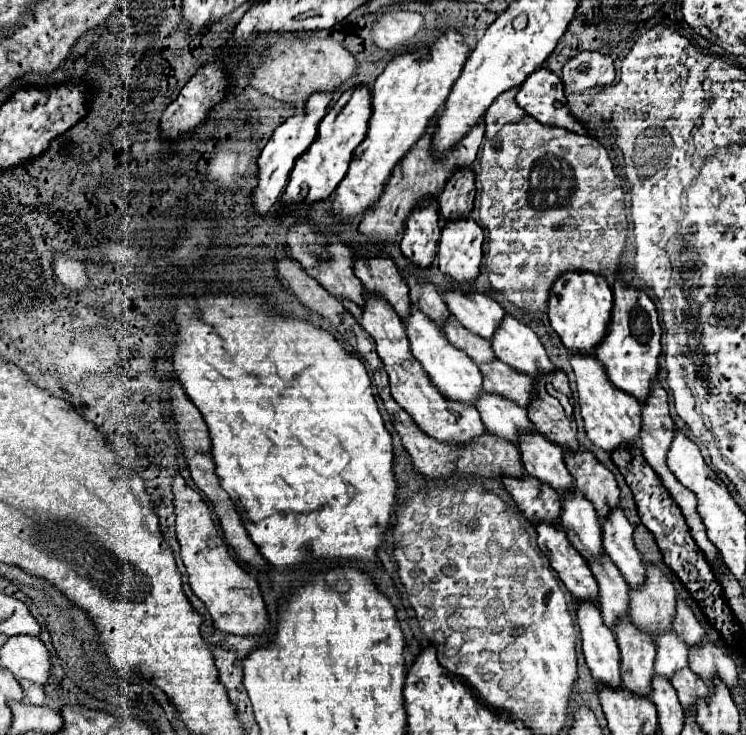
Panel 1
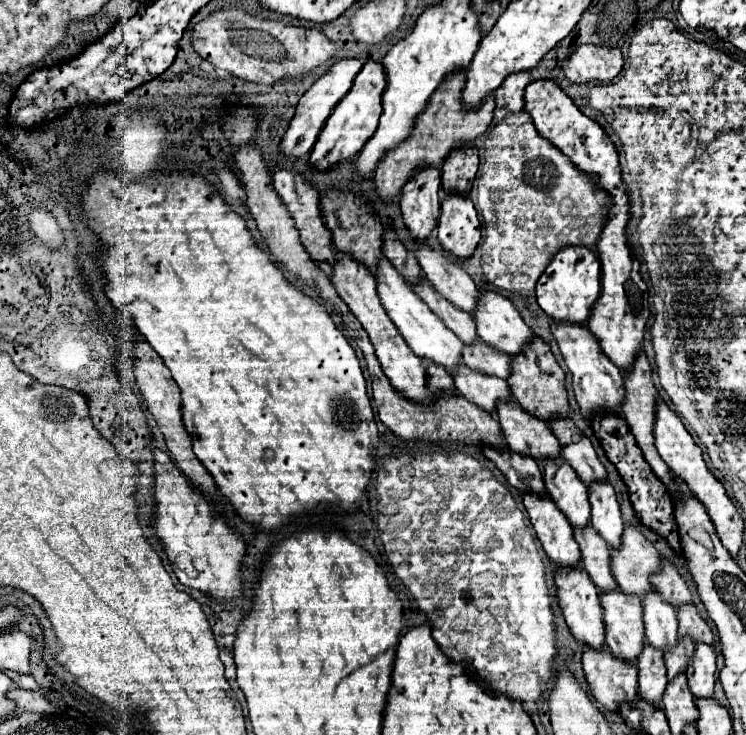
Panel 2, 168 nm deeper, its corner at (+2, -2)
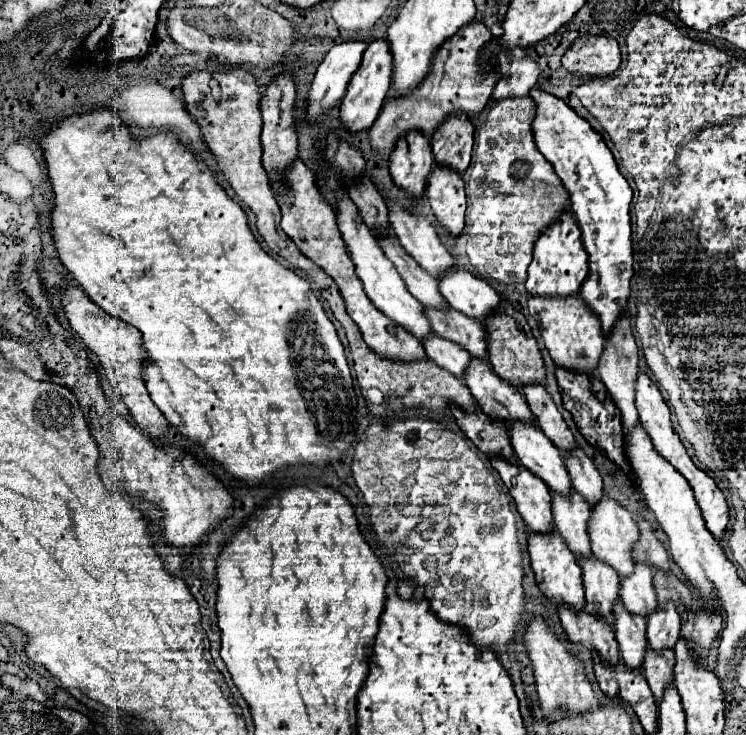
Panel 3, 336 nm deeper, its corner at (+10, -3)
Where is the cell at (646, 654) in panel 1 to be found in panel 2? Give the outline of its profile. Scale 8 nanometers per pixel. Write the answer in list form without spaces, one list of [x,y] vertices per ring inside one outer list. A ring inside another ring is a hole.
[[[614,589],[600,593],[600,603],[604,609],[608,649],[618,659],[636,663],[646,641],[642,601],[636,595],[626,595],[620,589]]]

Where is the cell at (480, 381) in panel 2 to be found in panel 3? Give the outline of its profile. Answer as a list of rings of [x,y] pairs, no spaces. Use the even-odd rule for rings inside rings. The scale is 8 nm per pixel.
[[[430,336],[428,340],[424,340],[424,348],[428,358],[436,366],[452,372],[458,378],[464,378],[464,372],[470,364],[470,356],[468,352],[464,352],[464,348],[460,348],[458,344],[450,344],[450,340],[444,340],[440,336]]]

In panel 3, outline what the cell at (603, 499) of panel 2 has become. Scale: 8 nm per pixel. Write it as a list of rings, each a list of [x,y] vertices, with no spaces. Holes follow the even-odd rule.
[[[576,448],[566,456],[566,468],[574,490],[580,496],[584,496],[590,506],[598,504],[604,496],[604,488],[602,488],[602,478],[592,460],[580,448]]]

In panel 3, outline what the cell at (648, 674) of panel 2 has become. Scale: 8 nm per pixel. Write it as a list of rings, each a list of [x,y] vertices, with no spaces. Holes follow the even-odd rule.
[[[618,602],[614,606],[616,620],[616,640],[620,644],[620,654],[628,670],[642,670],[644,656],[648,650],[648,638],[646,638],[646,620],[642,616],[632,616],[626,612],[626,608]]]

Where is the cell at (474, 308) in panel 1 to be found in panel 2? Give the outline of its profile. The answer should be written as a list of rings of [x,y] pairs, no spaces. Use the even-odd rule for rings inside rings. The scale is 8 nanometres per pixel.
[[[428,243],[420,245],[420,249],[416,251],[416,259],[428,281],[442,297],[474,315],[478,287],[462,267],[452,263],[446,253],[436,253]]]

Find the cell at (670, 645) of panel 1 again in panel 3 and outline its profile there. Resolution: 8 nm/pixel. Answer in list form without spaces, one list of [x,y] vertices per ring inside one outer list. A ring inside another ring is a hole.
[[[636,564],[636,570],[622,578],[620,584],[620,598],[622,604],[628,612],[638,614],[638,616],[648,616],[652,612],[656,612],[658,608],[658,600],[656,600],[656,590],[652,584],[652,568],[646,564]]]

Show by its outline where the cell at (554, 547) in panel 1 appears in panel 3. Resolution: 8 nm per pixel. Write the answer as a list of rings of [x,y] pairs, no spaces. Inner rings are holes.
[[[492,458],[490,462],[510,490],[528,530],[532,534],[552,534],[552,494],[546,484],[536,480],[536,476],[532,476],[522,464],[508,464],[502,458]]]

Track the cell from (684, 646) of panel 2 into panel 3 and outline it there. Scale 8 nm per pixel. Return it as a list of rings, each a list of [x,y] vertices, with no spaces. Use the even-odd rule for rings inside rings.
[[[668,604],[666,610],[656,610],[648,616],[648,642],[650,648],[658,654],[662,654],[666,648],[674,650],[678,638],[680,638],[680,616],[674,608],[674,604]]]

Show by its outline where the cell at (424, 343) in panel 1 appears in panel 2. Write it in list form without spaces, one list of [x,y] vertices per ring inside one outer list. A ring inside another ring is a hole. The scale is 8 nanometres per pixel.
[[[384,255],[378,257],[376,269],[378,269],[376,271],[376,289],[378,289],[380,303],[384,305],[384,311],[394,321],[394,325],[398,327],[402,337],[408,341],[410,349],[418,357],[434,361],[452,373],[452,369],[462,361],[460,351],[462,351],[464,343],[460,339],[456,339],[456,335],[452,335],[452,331],[448,331],[448,327],[438,319],[438,315],[430,311],[430,307],[412,291],[412,287],[408,287],[404,277],[392,267],[392,263]]]

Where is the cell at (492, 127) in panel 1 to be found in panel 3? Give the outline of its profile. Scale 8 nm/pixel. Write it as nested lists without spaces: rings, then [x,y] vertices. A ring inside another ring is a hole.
[[[522,58],[522,60],[512,60],[510,68],[504,76],[500,76],[494,92],[492,92],[492,100],[504,100],[508,96],[526,96],[536,80],[538,80],[538,66],[534,60],[530,58]]]

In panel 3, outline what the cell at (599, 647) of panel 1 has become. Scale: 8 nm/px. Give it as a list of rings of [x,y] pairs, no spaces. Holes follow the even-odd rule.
[[[530,534],[528,536],[528,554],[532,562],[532,570],[536,574],[536,584],[544,592],[544,596],[558,606],[568,606],[574,612],[584,610],[584,582],[582,572],[576,562],[576,556],[568,550],[564,540],[558,534],[542,536],[542,534]]]

